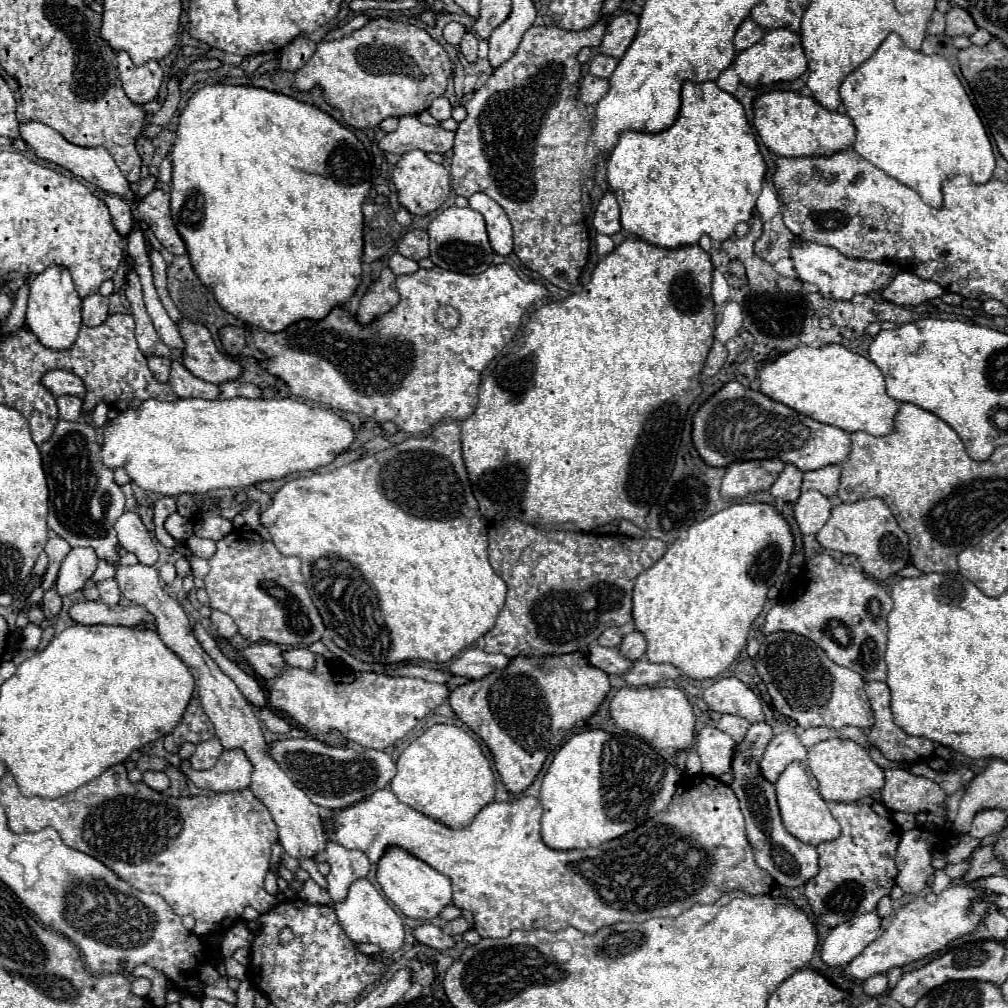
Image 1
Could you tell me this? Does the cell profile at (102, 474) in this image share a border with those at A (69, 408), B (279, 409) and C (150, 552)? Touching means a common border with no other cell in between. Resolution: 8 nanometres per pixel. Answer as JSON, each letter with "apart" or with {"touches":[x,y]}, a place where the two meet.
{"A":{"touches":[69,421]},"B":{"touches":[99,455]},"C":{"touches":[116,530]}}

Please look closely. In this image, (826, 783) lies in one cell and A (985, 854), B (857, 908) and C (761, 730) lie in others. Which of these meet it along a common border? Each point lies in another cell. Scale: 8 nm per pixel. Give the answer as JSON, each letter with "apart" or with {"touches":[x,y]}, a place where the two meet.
{"A":"apart","B":{"touches":[843,802]},"C":"apart"}

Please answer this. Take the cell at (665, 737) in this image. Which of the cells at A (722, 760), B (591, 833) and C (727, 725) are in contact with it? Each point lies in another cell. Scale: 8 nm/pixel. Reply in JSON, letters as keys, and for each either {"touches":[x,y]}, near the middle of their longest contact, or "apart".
{"A":{"touches":[695,735]},"B":{"touches":[643,740]},"C":"apart"}

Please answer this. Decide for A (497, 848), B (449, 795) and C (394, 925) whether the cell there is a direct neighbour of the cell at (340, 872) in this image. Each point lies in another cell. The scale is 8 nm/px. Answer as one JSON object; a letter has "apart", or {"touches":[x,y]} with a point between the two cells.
{"A":{"touches":[351,849]},"B":"apart","C":{"touches":[348,890]}}

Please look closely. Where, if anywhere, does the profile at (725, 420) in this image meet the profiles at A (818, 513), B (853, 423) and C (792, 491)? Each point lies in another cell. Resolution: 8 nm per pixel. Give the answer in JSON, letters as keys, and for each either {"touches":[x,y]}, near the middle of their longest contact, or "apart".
{"A":"apart","B":{"touches":[803,413]},"C":{"touches":[795,466]}}

